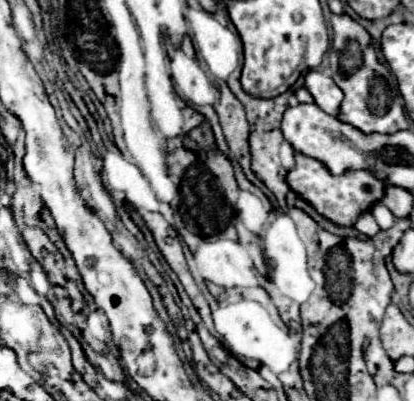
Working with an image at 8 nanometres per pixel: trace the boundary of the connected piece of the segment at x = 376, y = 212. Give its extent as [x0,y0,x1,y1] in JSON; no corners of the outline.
[372,201,396,229]

